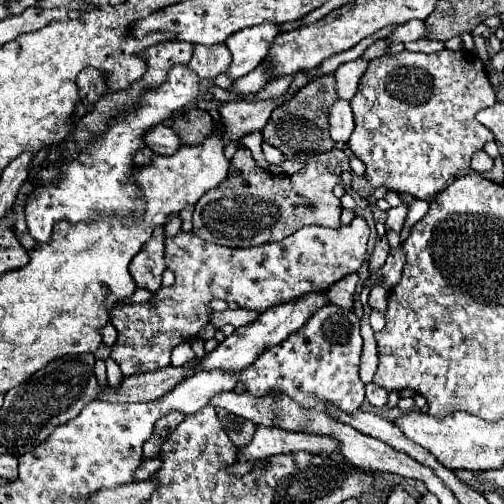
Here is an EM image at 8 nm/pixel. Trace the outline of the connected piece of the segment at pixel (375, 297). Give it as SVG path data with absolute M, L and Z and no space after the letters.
M374 283L372 291L370 291L370 299L368 299L370 307L386 311L386 295L388 295L388 291L380 283Z

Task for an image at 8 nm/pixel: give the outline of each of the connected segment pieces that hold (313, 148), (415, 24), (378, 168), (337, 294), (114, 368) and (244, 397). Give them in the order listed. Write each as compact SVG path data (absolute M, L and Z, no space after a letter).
M324 75L312 79L304 85L288 103L276 107L266 127L262 129L264 141L278 147L286 157L294 157L298 153L324 153L334 147L334 141L328 133L328 111L338 99L334 89L334 75Z
M412 19L412 23L404 23L404 27L396 27L396 31L392 33L392 41L418 41L422 37L428 35L428 25L426 23L420 23L418 19Z
M404 49L396 55L372 59L360 77L356 95L350 101L356 127L348 139L348 147L366 165L364 179L374 189L386 187L426 201L442 193L458 171L470 169L470 157L484 149L488 141L494 141L494 133L474 119L480 109L496 103L494 89L486 75L484 63L470 51L466 57L462 51L450 49L442 49L432 55Z
M358 273L346 275L344 279L340 279L340 283L334 283L334 287L328 289L328 293L326 293L328 295L328 301L330 303L336 303L338 307L352 307L358 281L360 281Z
M109 358L106 360L106 369L108 385L112 388L117 388L123 377L120 368L113 359Z
M218 393L210 399L212 407L224 407L226 411L248 419L256 425L272 425L272 399L256 399L248 393Z

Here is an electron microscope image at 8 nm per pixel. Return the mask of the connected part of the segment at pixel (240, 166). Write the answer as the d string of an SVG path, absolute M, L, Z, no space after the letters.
M238 149L236 155L230 161L230 173L228 177L212 191L204 193L204 197L196 203L194 209L194 233L202 237L204 241L212 241L226 247L254 247L264 245L270 241L282 241L284 237L290 237L298 229L306 225L320 225L320 227L340 227L340 213L342 205L340 199L332 193L334 185L338 183L338 177L320 161L308 161L304 163L304 169L294 175L272 175L256 165L248 149Z

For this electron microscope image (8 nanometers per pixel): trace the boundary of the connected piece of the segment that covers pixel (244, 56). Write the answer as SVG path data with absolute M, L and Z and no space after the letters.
M262 23L260 27L244 29L240 35L232 35L232 39L226 43L232 53L232 63L226 69L226 75L236 81L258 67L278 33L280 27L276 27L276 23Z

